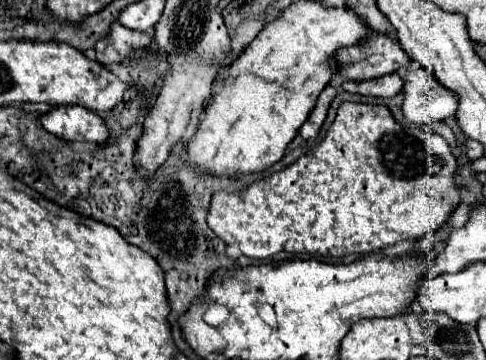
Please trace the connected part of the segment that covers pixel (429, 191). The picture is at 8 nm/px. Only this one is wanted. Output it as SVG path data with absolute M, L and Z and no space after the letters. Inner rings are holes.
M341 103L325 139L311 153L299 157L283 171L251 183L241 195L215 193L207 225L225 245L237 243L241 253L251 259L265 259L279 251L321 257L373 253L397 241L425 237L443 227L461 201L463 187L455 177L457 161L439 133L399 125L385 105Z

